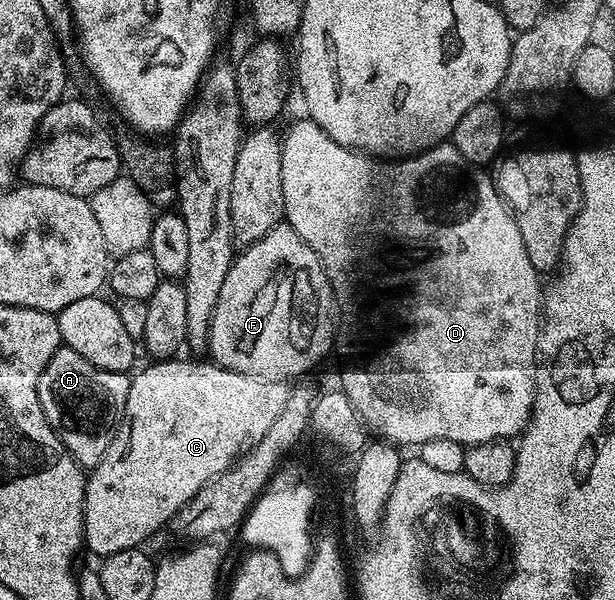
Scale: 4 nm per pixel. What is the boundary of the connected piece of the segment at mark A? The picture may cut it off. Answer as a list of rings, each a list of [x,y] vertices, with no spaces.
[[[63,346],[46,362],[46,370],[38,378],[38,402],[42,402],[46,422],[50,422],[54,434],[58,434],[81,468],[96,468],[102,462],[102,454],[110,450],[110,442],[114,442],[114,434],[124,417],[131,381],[129,373],[102,370],[86,362],[82,354]]]

